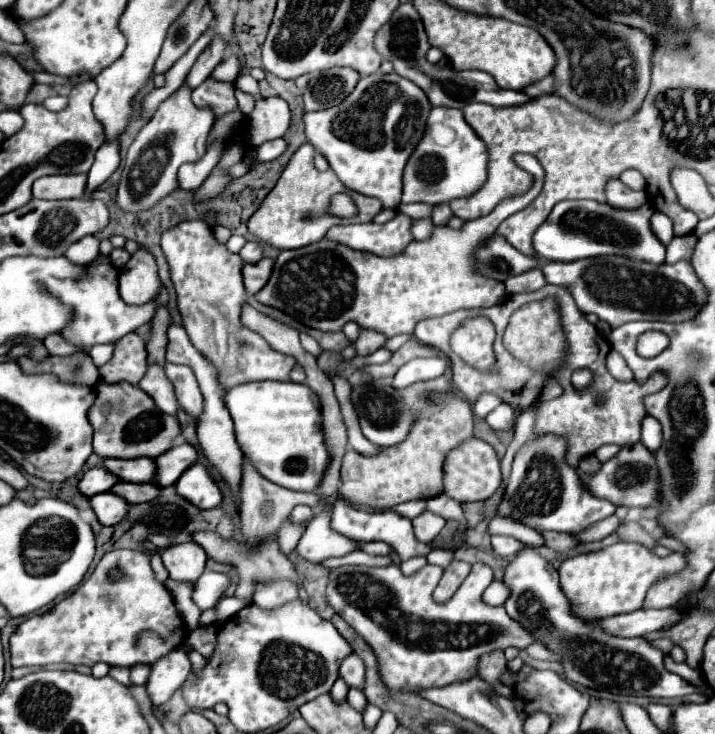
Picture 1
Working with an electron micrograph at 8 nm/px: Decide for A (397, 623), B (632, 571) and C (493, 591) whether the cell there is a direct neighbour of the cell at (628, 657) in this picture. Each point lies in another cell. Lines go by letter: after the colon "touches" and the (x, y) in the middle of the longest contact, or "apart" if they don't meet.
A: touches (519, 623)
B: touches (562, 589)
C: touches (508, 590)

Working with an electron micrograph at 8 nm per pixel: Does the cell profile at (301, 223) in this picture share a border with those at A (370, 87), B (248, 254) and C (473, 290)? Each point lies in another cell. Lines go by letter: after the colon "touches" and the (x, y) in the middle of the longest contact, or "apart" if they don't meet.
A: touches (355, 190)
B: touches (261, 242)
C: touches (301, 246)

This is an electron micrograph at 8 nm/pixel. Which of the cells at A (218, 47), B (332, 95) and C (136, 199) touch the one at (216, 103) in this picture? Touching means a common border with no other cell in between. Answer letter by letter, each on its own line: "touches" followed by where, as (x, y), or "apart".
A: touches (201, 82)
B: apart
C: touches (201, 107)

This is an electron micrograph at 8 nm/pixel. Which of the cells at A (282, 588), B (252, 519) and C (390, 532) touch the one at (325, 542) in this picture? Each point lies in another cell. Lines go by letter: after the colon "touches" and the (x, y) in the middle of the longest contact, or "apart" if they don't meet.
A: apart
B: touches (322, 509)
C: touches (339, 532)

